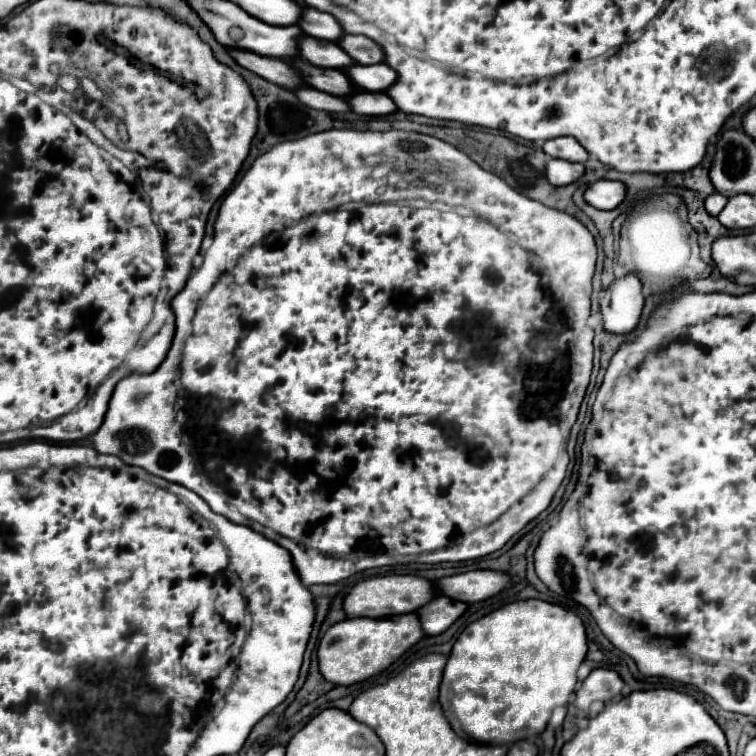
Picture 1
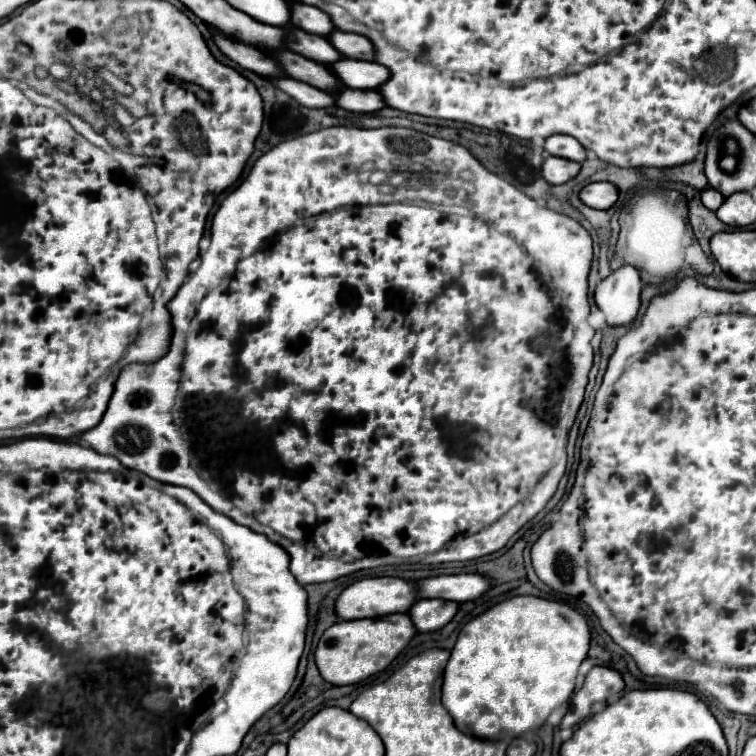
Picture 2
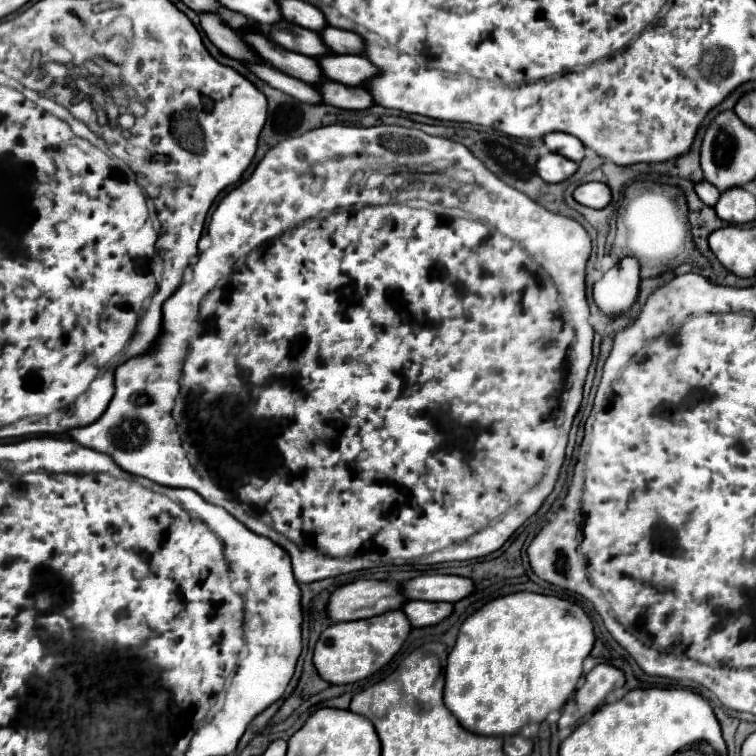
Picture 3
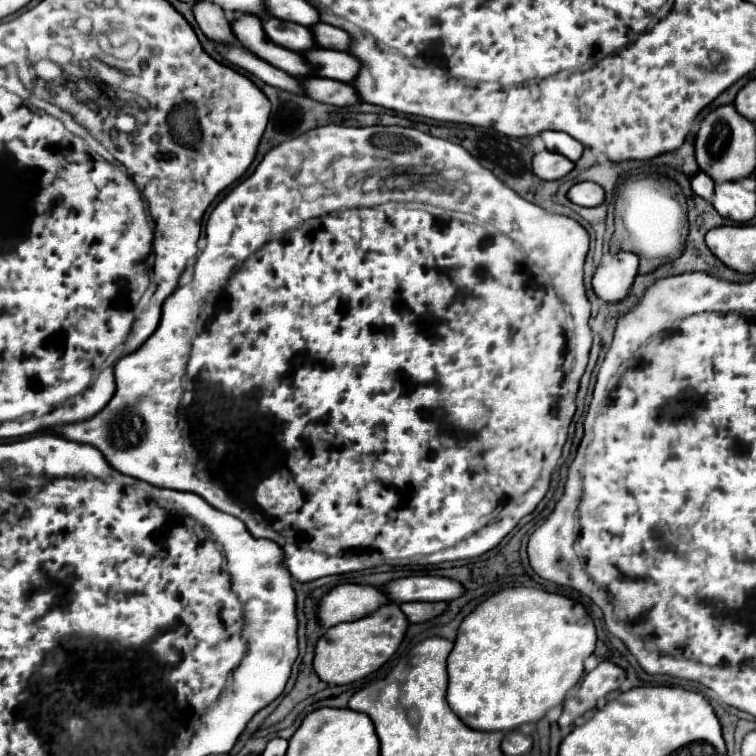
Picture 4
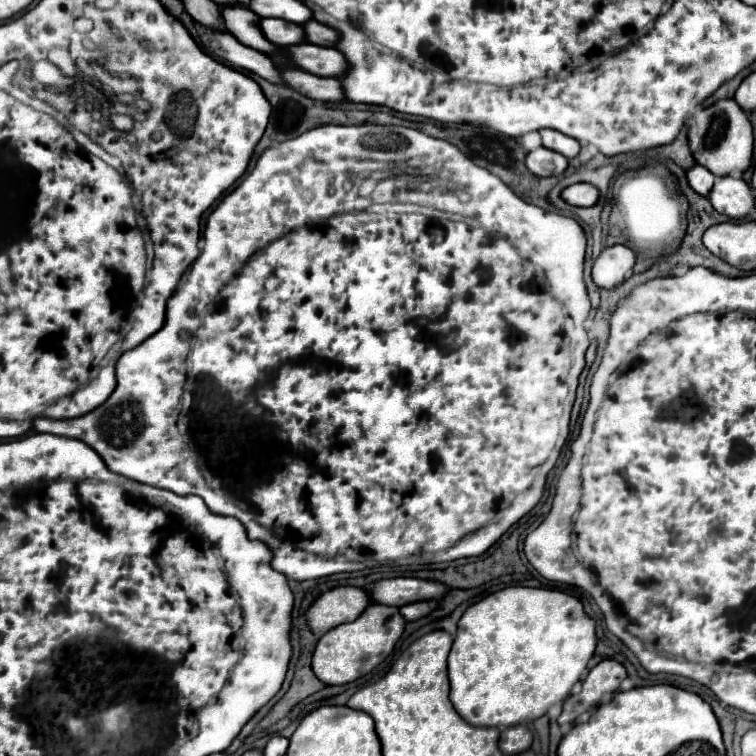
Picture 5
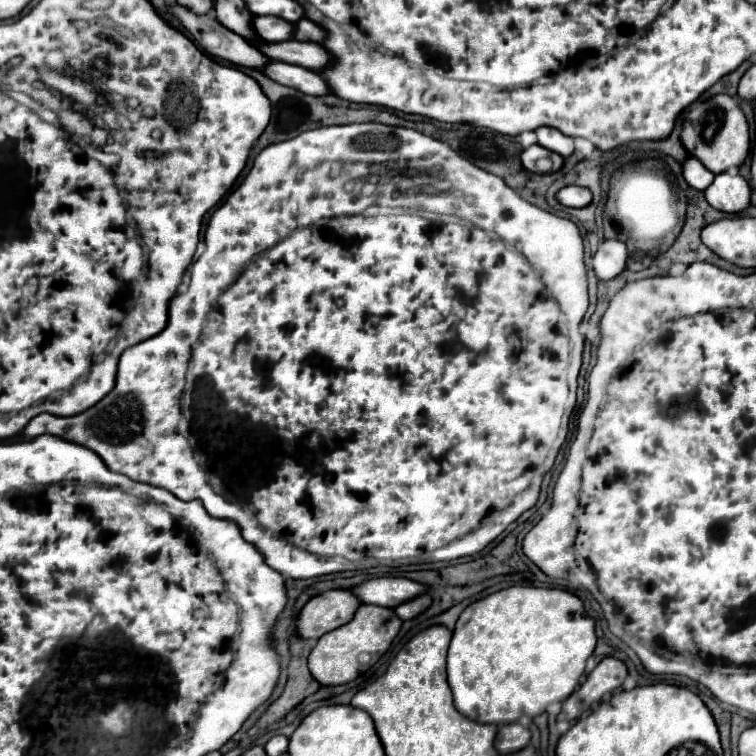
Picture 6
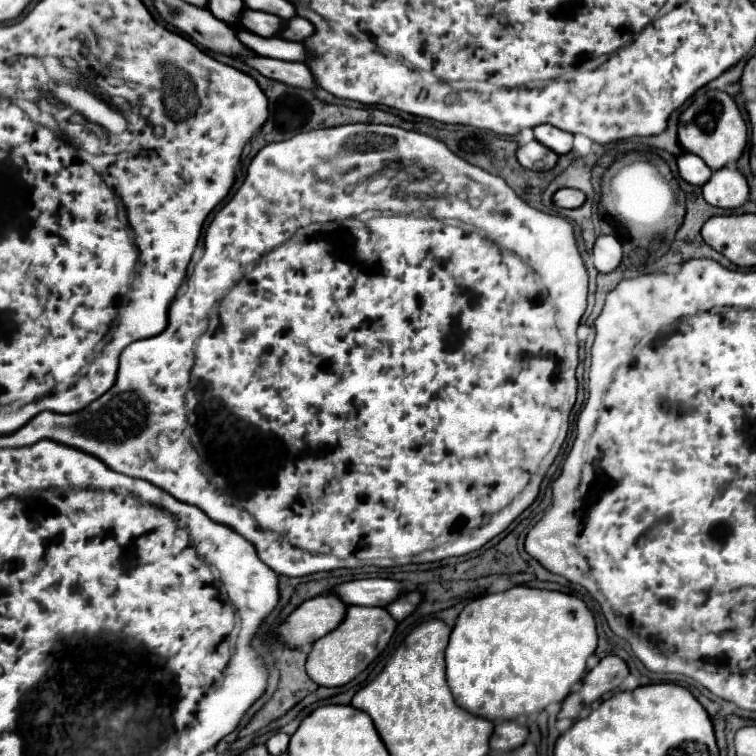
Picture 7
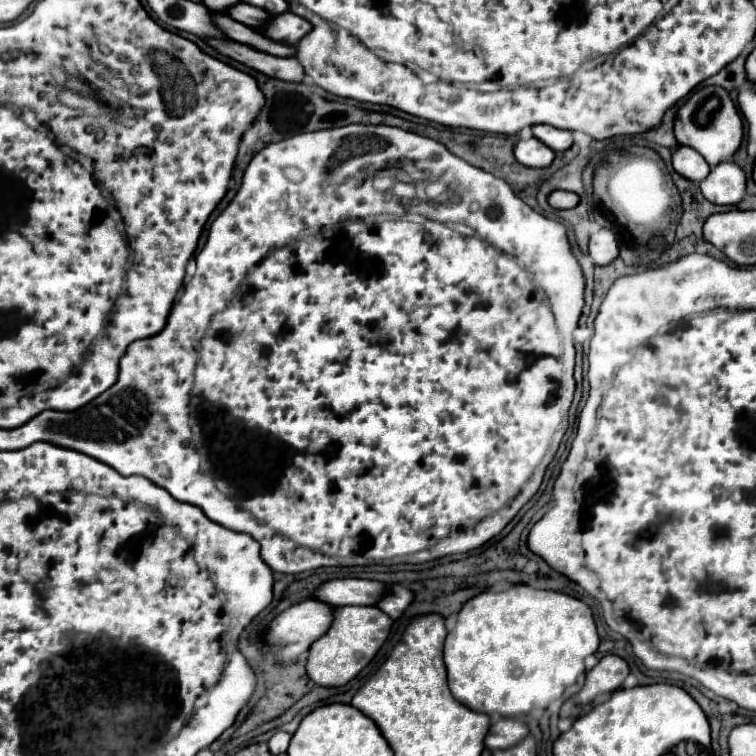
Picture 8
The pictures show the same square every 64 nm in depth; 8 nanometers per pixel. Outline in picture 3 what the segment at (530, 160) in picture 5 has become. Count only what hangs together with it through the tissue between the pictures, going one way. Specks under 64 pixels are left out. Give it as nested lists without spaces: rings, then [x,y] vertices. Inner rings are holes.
[[[544,154],[538,158],[536,162],[536,172],[542,180],[550,182],[550,184],[556,184],[556,182],[562,182],[566,178],[570,178],[574,172],[576,172],[578,164],[560,156],[560,154]]]

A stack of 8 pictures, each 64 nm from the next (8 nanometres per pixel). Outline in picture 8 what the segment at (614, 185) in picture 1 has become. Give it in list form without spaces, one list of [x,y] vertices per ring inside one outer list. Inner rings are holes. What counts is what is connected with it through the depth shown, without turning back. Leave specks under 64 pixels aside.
[[[556,190],[548,196],[548,204],[552,208],[558,210],[566,210],[566,208],[574,208],[578,204],[578,196],[574,192],[566,192],[566,190]]]

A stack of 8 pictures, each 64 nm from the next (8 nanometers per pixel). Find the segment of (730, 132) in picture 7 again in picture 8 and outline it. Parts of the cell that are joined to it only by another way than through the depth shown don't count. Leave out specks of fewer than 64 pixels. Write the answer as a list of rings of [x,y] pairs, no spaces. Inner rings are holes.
[[[702,86],[694,90],[688,100],[678,108],[676,120],[674,120],[674,136],[680,144],[692,146],[696,152],[704,156],[704,160],[710,166],[716,166],[718,162],[732,158],[734,152],[740,148],[744,130],[742,130],[742,118],[730,100],[730,94],[720,86]]]

